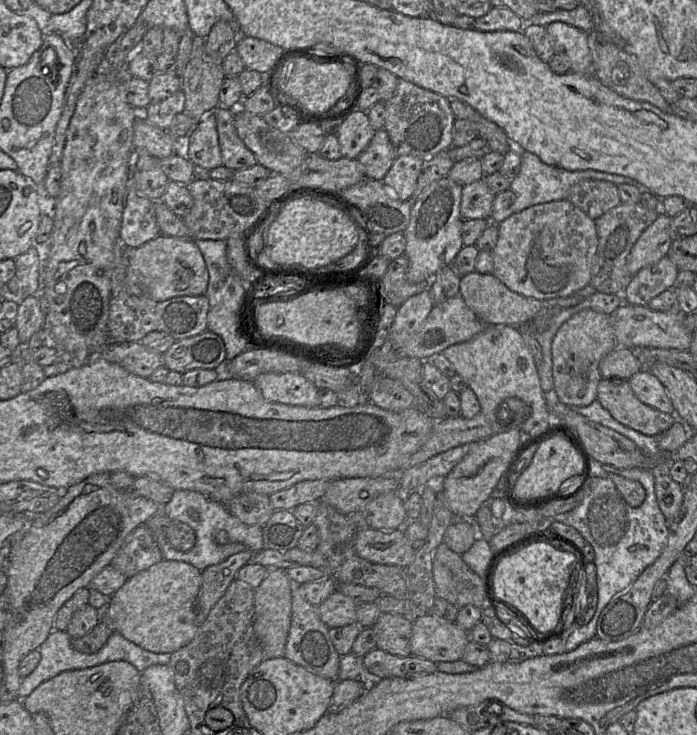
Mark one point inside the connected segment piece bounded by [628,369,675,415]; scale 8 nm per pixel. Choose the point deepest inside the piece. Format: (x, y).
(648, 388)

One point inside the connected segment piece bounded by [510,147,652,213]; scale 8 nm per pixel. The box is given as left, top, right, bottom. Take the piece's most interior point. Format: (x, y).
(537, 182)

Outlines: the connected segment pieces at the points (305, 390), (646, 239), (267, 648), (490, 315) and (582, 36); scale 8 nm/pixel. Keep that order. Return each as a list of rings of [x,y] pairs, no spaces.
[[[266,372],[253,383],[262,396],[272,402],[304,407],[319,407],[318,388],[303,374]]]
[[[660,213],[656,221],[638,238],[626,260],[631,276],[668,255],[674,241],[670,235],[670,223],[671,217]]]
[[[269,568],[261,584],[254,589],[254,632],[262,645],[264,659],[284,656],[291,625],[292,590],[294,586],[286,570]]]
[[[477,271],[461,277],[460,294],[468,307],[488,324],[529,325],[532,319],[545,306],[544,300],[525,297],[510,290],[493,274],[482,274]]]
[[[560,21],[546,28],[556,54],[562,53],[570,60],[572,73],[594,75],[588,33]]]

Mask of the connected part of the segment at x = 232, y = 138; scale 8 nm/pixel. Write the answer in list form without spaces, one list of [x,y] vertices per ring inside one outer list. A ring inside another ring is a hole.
[[[218,105],[213,109],[213,114],[217,122],[223,165],[234,171],[254,166],[257,160],[253,152],[239,138],[234,127],[235,109]]]

